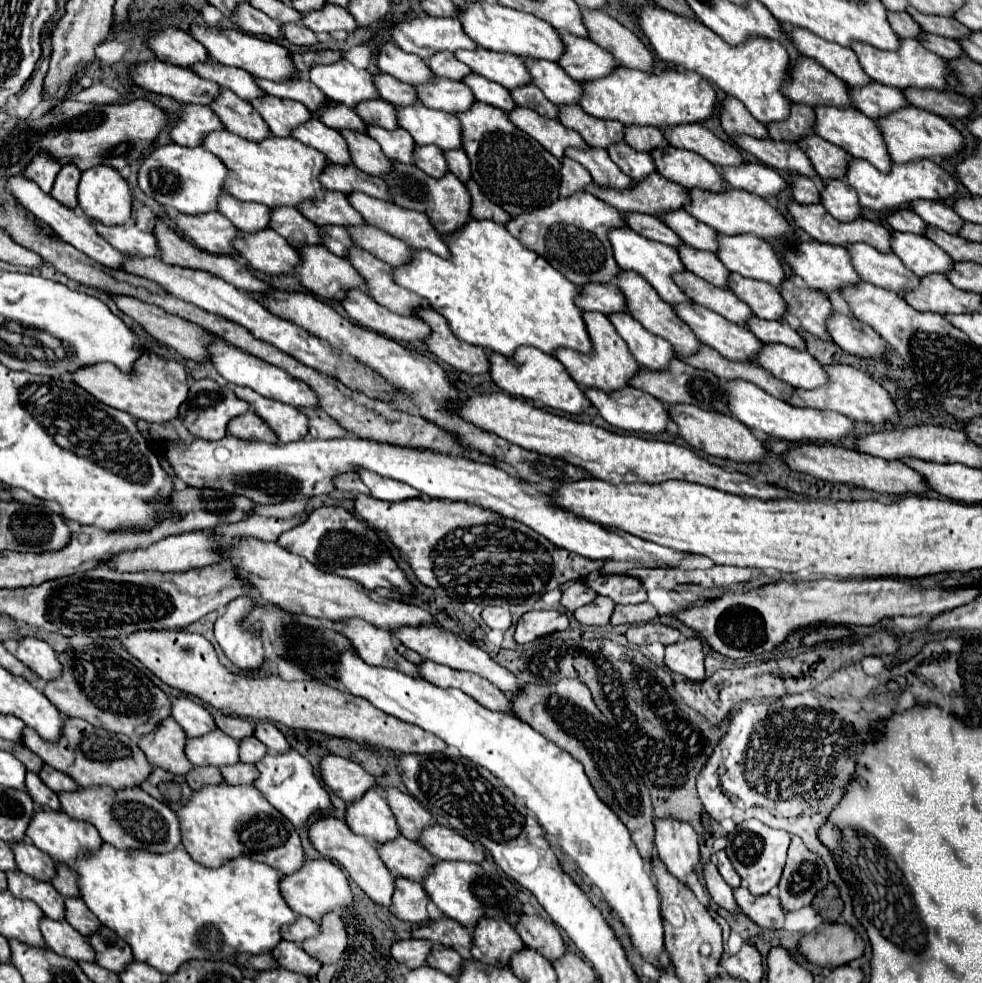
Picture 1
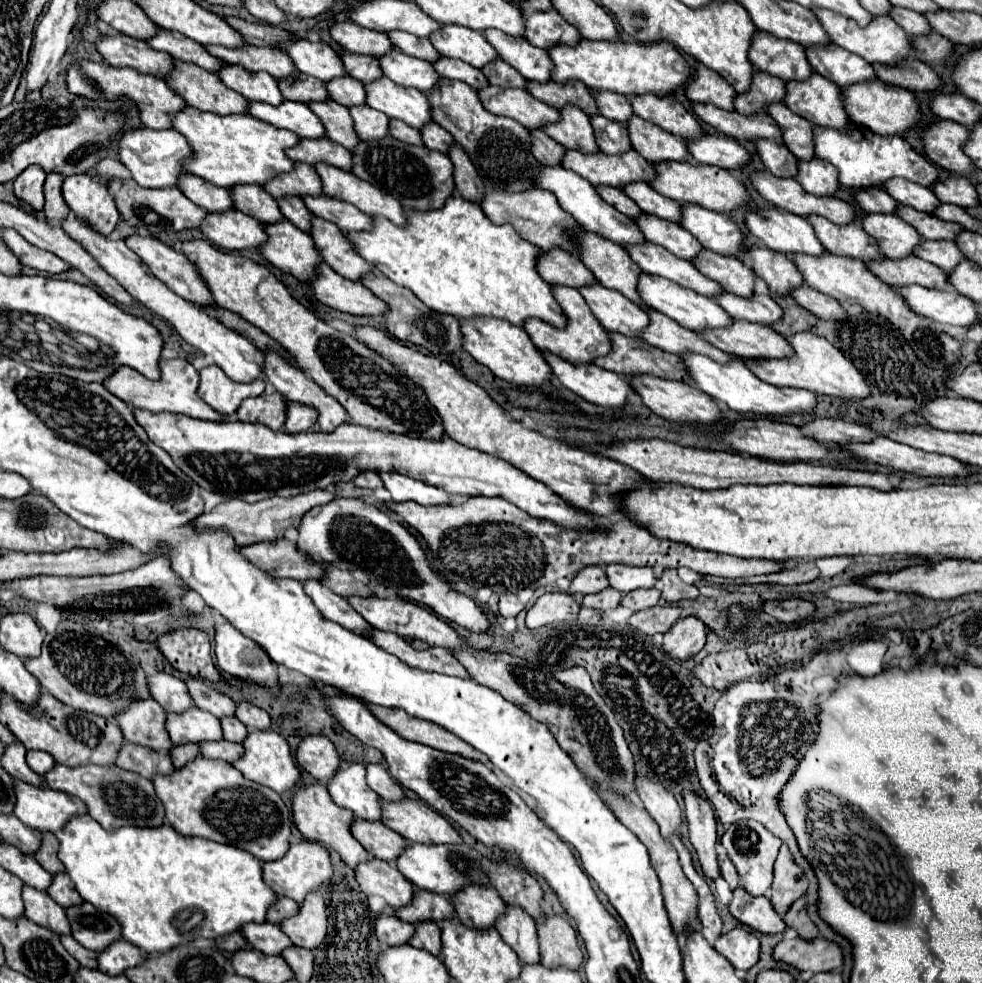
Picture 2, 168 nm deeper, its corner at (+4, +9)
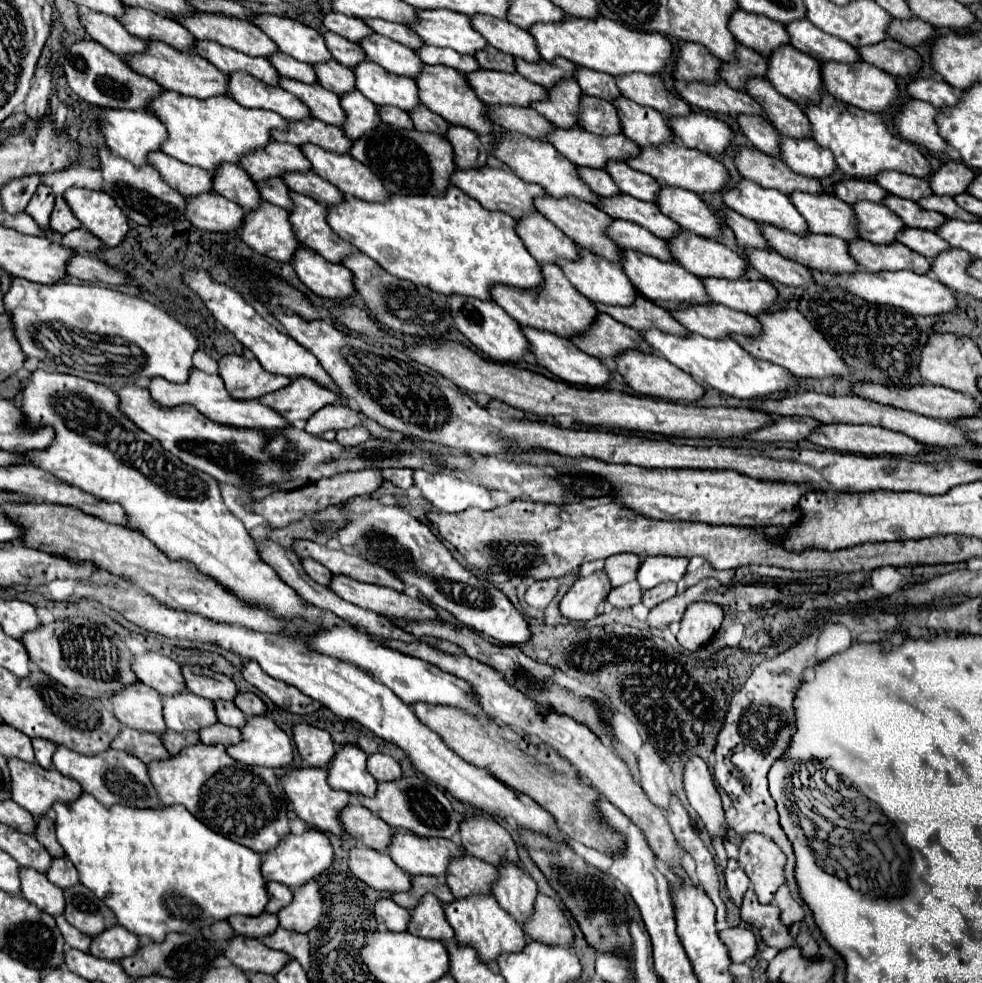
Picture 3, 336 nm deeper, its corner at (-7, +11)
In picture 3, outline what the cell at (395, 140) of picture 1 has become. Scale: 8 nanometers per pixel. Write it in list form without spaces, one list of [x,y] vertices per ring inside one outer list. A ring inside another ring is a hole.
[[[350,91],[340,97],[340,105],[346,113],[346,121],[342,125],[342,131],[348,139],[358,139],[368,129],[374,129],[380,123],[378,107],[372,105],[360,91]]]

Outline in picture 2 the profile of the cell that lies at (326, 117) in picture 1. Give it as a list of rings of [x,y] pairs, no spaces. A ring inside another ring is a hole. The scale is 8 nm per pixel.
[[[297,73],[293,79],[281,79],[279,87],[285,99],[289,101],[321,103],[329,99],[329,93],[325,91],[325,83],[321,83],[321,79],[313,79],[303,73]]]

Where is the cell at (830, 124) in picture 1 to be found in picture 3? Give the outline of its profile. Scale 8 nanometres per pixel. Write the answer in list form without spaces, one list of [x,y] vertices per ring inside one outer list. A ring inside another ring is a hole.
[[[782,45],[774,49],[768,57],[768,81],[784,97],[796,101],[798,105],[818,103],[822,93],[820,63],[812,61],[806,53],[792,49],[792,45]]]

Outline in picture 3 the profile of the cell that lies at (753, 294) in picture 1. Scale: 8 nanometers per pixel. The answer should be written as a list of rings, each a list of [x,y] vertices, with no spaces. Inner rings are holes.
[[[682,229],[666,243],[674,261],[700,279],[740,279],[746,273],[746,261],[738,253],[730,251],[726,245],[714,239],[706,239]]]

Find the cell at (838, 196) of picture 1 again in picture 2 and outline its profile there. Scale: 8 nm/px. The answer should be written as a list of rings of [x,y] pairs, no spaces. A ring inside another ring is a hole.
[[[823,159],[799,161],[799,175],[797,181],[801,187],[817,197],[833,197],[839,189],[837,169]]]

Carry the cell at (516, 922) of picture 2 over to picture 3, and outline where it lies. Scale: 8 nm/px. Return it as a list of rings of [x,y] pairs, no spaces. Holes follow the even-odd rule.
[[[500,865],[498,881],[492,883],[492,895],[518,923],[524,923],[538,895],[534,879],[520,865]]]

